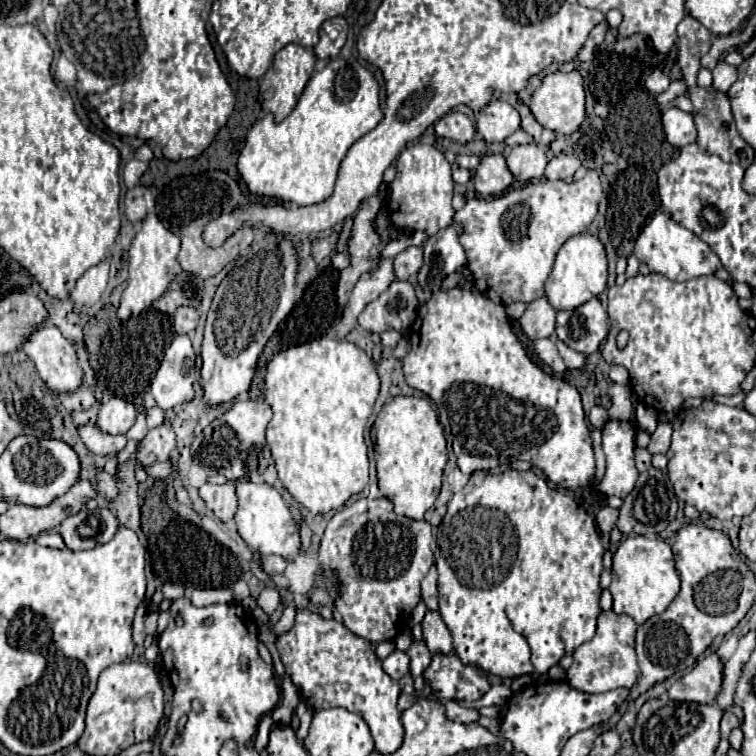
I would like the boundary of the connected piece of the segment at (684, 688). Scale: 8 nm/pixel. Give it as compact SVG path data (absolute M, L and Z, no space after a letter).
M711 653L699 661L699 665L677 679L669 687L669 697L673 701L695 701L713 705L723 685L723 661L717 653Z

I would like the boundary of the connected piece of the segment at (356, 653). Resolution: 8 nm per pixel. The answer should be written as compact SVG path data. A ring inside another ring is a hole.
M297 609L295 625L279 635L275 643L287 675L307 705L313 709L343 707L357 713L371 729L375 751L395 753L395 749L399 749L403 743L401 713L397 709L401 689L383 671L371 641L357 637L337 619L325 619L311 609Z

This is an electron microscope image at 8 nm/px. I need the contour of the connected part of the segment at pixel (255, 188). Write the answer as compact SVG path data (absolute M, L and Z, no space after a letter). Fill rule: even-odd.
M341 57L333 59L323 71L313 73L303 95L299 97L295 111L287 119L275 123L273 115L267 113L261 121L257 121L251 127L251 131L247 133L245 147L239 155L237 169L243 181L247 183L249 191L259 197L275 197L295 205L313 205L325 201L333 193L339 165L345 153L349 151L349 147L365 133L375 129L381 119L383 111L379 105L379 85L373 73L355 59L341 59Z

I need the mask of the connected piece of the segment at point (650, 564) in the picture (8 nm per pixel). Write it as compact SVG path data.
M627 535L613 555L613 581L609 585L613 595L613 611L627 613L637 625L653 615L659 615L679 593L679 575L675 569L671 547L657 537Z

